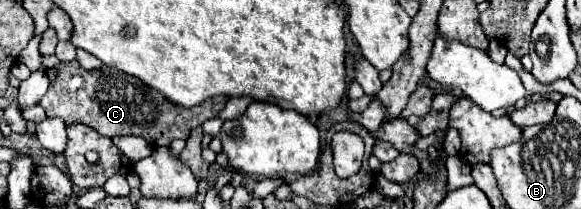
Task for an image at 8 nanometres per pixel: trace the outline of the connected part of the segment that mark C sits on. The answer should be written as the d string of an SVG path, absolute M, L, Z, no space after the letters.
M77 61L57 63L55 67L47 69L47 79L49 79L49 89L37 103L45 109L47 117L61 117L65 125L83 123L87 127L93 127L97 133L105 137L137 135L143 137L153 147L169 145L173 139L187 139L193 127L199 127L207 119L217 117L229 99L225 95L219 95L203 101L197 107L187 109L171 103L165 95L145 85L137 77L131 77L107 65L95 71L85 71Z

